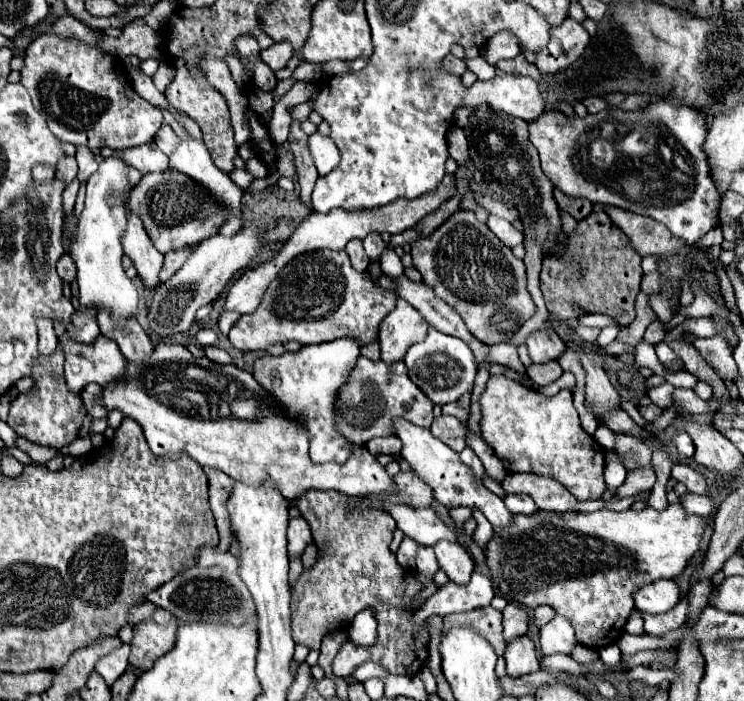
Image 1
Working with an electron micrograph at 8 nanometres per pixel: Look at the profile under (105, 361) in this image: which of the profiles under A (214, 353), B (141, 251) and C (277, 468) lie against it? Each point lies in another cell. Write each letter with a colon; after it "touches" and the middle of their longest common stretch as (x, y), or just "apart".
A: apart
B: apart
C: touches (120, 377)

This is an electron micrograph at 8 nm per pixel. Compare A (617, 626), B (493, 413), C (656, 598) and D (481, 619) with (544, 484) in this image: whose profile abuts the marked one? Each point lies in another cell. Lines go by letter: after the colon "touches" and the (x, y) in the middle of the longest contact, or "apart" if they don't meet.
A: touches (571, 511)
B: touches (558, 482)
C: apart
D: apart

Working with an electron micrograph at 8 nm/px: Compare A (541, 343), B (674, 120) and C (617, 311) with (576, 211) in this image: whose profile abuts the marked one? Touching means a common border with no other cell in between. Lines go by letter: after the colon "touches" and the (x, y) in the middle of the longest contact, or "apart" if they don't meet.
A: apart
B: touches (574, 196)
C: touches (586, 216)

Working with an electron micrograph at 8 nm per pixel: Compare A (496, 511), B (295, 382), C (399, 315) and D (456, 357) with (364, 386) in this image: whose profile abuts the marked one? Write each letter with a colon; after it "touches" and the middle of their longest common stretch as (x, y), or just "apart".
A: touches (409, 421)
B: touches (336, 407)
C: touches (388, 363)
D: touches (416, 384)

